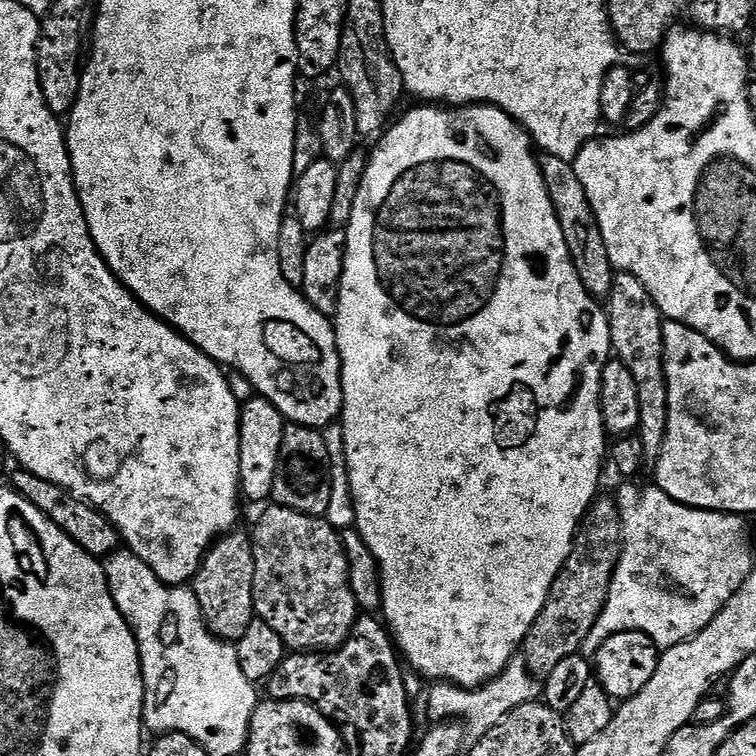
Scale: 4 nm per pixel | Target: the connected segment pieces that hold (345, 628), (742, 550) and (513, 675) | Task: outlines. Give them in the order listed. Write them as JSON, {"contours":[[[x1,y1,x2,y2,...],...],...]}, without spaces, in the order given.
{"contours":[[[273,503,271,507,261,514,256,529,251,529,250,532,252,545,254,546,254,606,256,607,257,617,264,620,266,626,270,626,272,630,277,632,289,649,298,652,330,652,338,649,348,640,348,636,352,633,352,628,358,619,358,609,354,598,354,590,350,588,350,570,346,562,346,550,344,549,341,533,334,526,330,526,327,519,318,516,307,516,298,510,284,508,278,503]],[[624,482,620,488,620,496,617,497,617,504,620,507,620,517,622,518,622,526,624,527,624,549,620,555,620,561,616,567,616,573,612,579,610,586,610,594,606,606,602,610,602,614,598,618,598,622,594,622,594,630,590,630,590,634,586,638,588,642,588,653,591,657,595,657,596,651,602,646,602,642,606,642,606,638,610,638,619,632,641,632,651,637,656,643,656,647,663,650,673,648,682,642,691,640,697,636,706,626,710,626,710,622,721,612,730,602,730,598,734,598,734,594,746,582,746,578,754,570,752,564,752,540,748,537,748,532,744,529,743,515,735,512,711,512,710,510,702,510,701,508,691,508,685,504,680,504,674,498,670,498,662,491,661,488,649,486,644,493,641,494,635,488,634,483]],[[523,653,512,656,504,672,496,676,490,683,479,688,460,688,451,681,437,681,427,691,428,722,432,724,445,723,449,720,461,720,464,725,463,744,465,749,472,748,502,722,506,714,516,710,518,706,535,703,543,695,543,683,527,669]]]}

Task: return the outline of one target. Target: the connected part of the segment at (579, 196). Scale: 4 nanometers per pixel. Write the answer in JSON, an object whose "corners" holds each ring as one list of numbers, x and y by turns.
{"corners":[[547,154,541,155,539,161,540,173,558,214,558,226,562,226,562,238,566,238,574,270,578,270,578,278,582,278,582,286,586,286,590,296,606,298,612,290,617,271,610,262,610,254,606,254,606,242,602,238,598,218,590,206,590,198,586,198,586,186,582,186,582,178,578,178,575,163]]}

